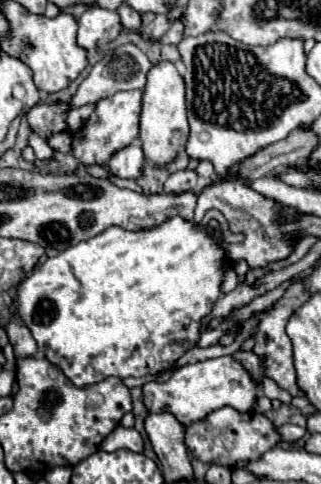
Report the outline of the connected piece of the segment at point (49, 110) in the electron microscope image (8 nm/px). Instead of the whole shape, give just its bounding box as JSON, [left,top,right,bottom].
[27,102,67,140]

